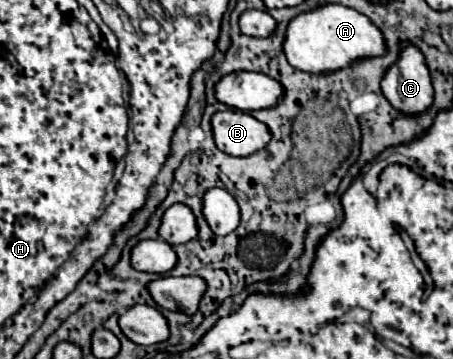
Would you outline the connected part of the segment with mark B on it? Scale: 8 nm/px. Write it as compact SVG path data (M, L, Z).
M217 111L211 117L213 141L219 151L227 155L247 157L263 149L271 135L263 123L243 111Z

